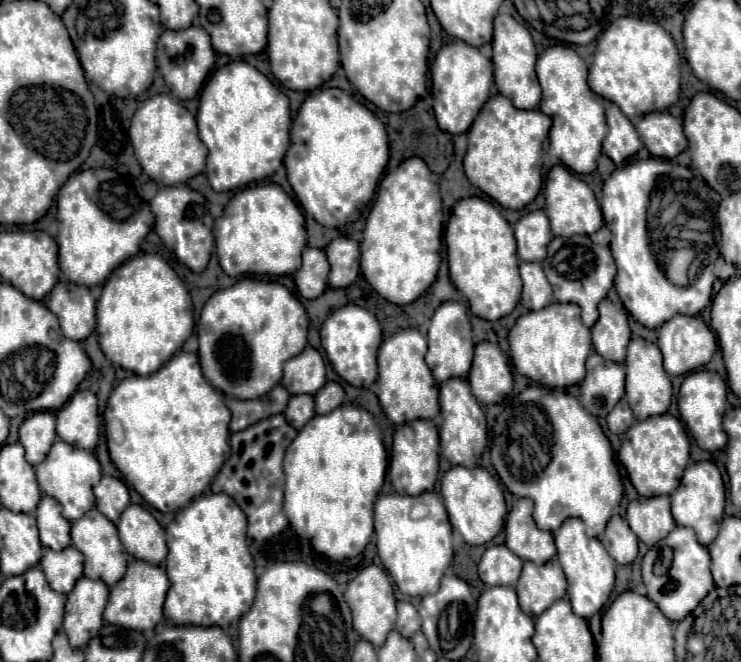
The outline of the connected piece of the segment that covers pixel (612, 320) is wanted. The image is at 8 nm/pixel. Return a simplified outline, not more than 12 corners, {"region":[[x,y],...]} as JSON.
{"region":[[610,298],[598,306],[592,346],[624,362],[630,342],[628,312]]}

